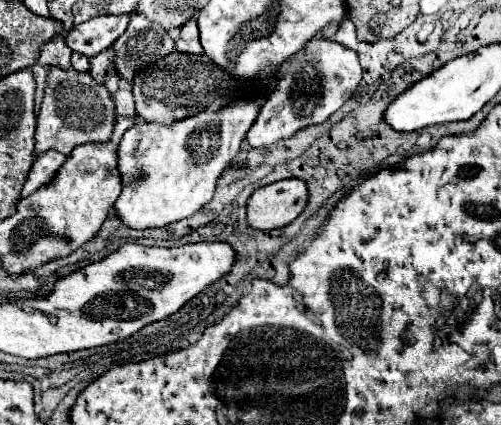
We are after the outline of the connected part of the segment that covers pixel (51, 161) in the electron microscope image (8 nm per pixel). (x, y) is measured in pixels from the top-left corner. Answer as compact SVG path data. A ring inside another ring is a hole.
M47 152L47 154L41 154L31 170L29 170L29 176L27 176L27 182L23 184L23 192L21 192L21 198L27 198L29 194L33 194L35 190L47 186L51 182L51 178L55 178L57 170L63 166L65 162L65 156L59 154L59 152Z

